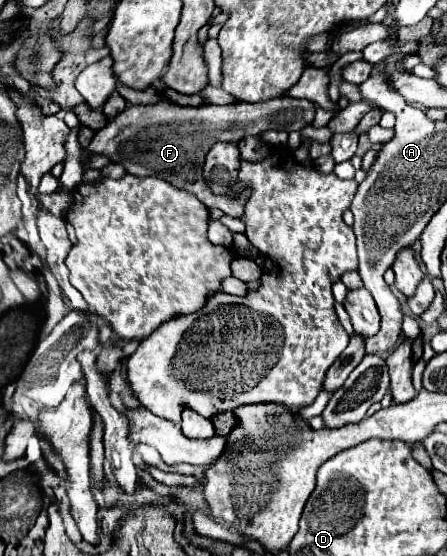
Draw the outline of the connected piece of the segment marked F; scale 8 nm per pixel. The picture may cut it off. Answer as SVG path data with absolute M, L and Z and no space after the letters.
M278 96L266 102L240 102L240 104L202 104L202 106L178 106L170 102L156 102L150 106L128 106L116 118L112 118L102 130L96 132L88 150L94 154L104 154L112 162L122 164L128 174L134 176L154 176L162 178L174 188L194 194L208 208L220 208L224 214L238 218L242 216L242 202L230 200L228 196L216 196L210 192L202 178L202 164L206 152L214 142L238 142L246 136L258 136L264 130L302 130L314 122L316 104L310 100Z

